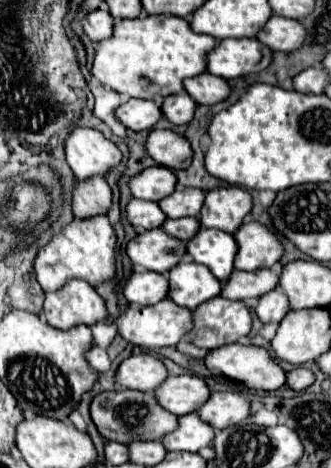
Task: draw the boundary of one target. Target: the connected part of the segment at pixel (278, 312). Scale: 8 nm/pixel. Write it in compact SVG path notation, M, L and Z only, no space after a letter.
M280 289L262 295L256 305L256 315L260 317L262 323L280 323L288 311L290 311L288 297L284 297Z

